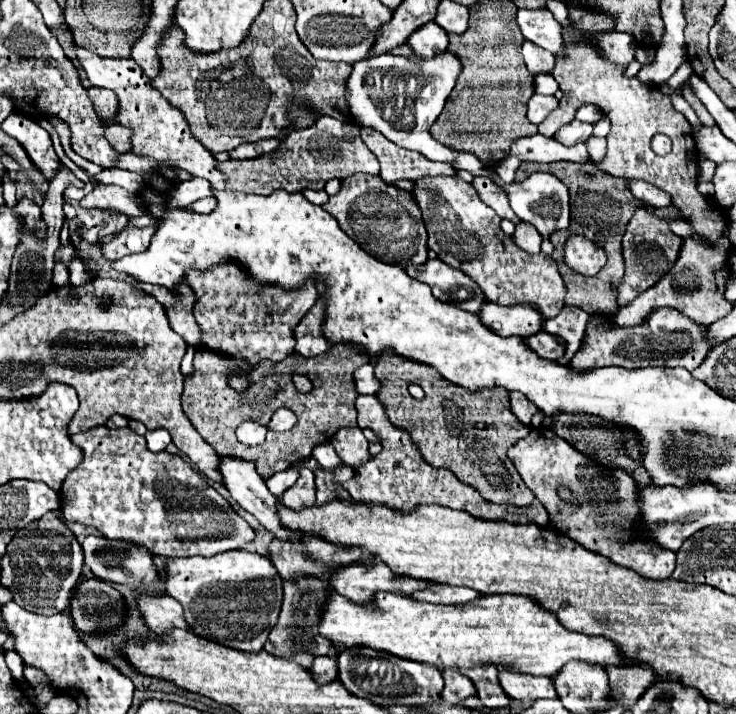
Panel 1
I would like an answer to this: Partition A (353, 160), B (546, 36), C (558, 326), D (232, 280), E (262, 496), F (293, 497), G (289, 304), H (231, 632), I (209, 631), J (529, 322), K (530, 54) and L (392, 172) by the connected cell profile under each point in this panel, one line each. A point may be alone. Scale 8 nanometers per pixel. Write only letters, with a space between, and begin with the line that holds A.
A
B
C
D G
E
F
H I
J
K
L

